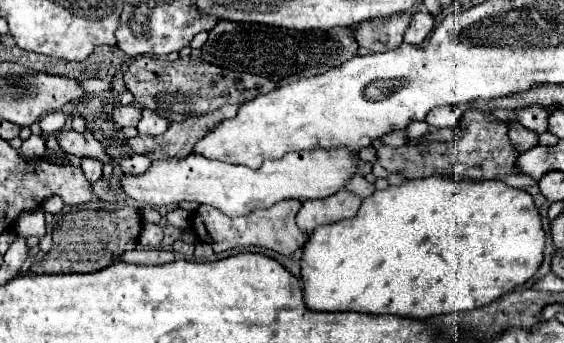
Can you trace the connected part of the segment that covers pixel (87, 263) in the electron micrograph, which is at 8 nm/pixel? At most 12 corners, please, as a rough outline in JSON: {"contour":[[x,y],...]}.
{"contour":[[74,209],[32,273],[96,273],[136,247],[142,215]]}

